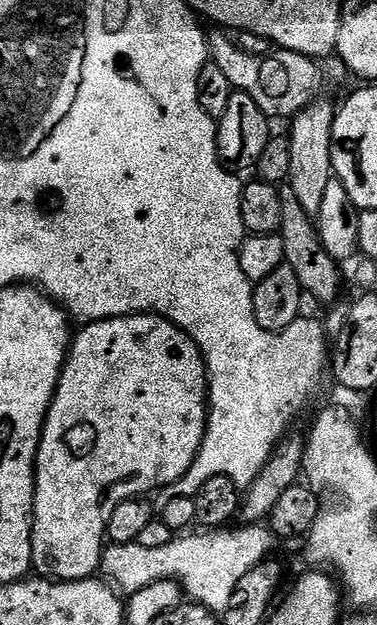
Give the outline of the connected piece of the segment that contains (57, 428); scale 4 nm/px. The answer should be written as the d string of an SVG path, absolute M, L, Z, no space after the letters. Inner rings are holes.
M146 313L143 315L120 315L114 319L99 319L84 324L81 332L72 336L69 355L61 367L61 380L53 394L45 427L41 430L41 444L37 450L35 464L35 486L33 488L33 566L32 570L42 579L59 583L70 583L80 579L92 579L101 570L103 544L107 539L111 513L115 513L123 501L148 496L162 487L179 481L191 469L205 436L205 422L209 420L209 376L205 370L205 359L200 349L171 321Z

